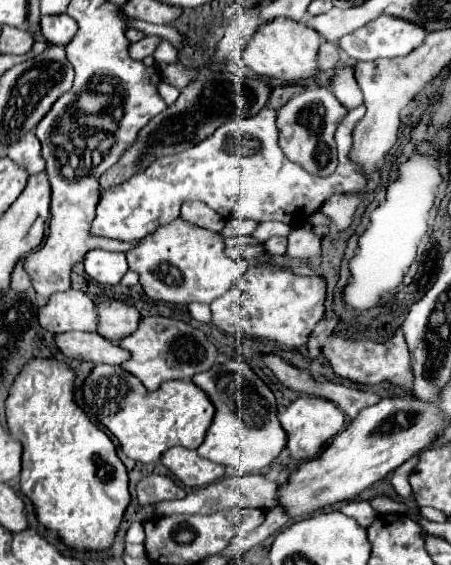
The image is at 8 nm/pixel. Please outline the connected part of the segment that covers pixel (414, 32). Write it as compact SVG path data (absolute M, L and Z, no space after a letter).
M382 16L382 18L376 18L376 22L370 22L360 30L354 30L352 34L340 38L338 44L348 56L356 60L376 60L376 58L406 56L424 42L424 36L426 36L426 30L420 30L420 26L414 26L412 22L406 22L402 18Z

